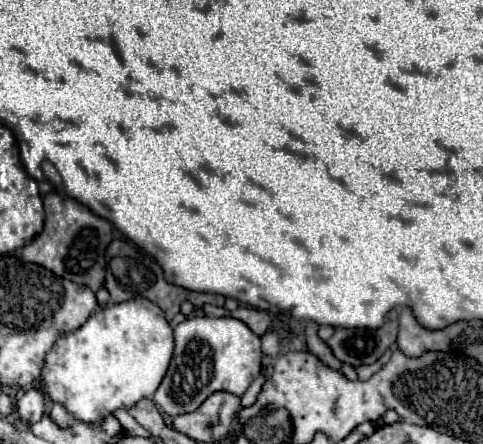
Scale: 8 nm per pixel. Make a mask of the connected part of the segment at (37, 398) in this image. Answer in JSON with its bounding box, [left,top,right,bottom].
[16,389,44,425]

